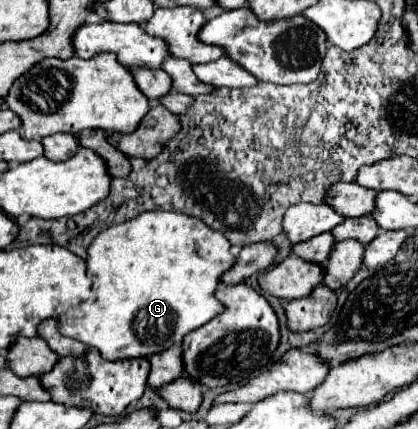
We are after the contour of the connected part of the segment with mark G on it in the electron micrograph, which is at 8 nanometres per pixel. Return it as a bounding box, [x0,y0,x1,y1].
[60,210,234,360]

